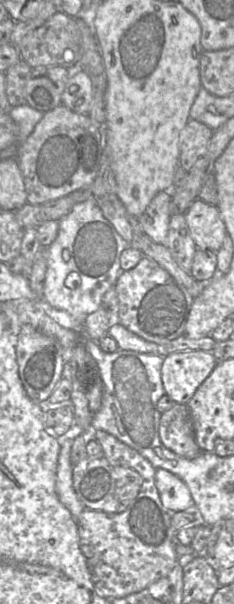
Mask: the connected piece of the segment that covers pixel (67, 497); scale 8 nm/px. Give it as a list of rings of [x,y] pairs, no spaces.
[[[59,438],[60,451],[56,470],[56,492],[60,502],[70,511],[74,519],[86,508],[79,500],[73,487],[73,465],[70,460],[71,447],[74,438]]]

